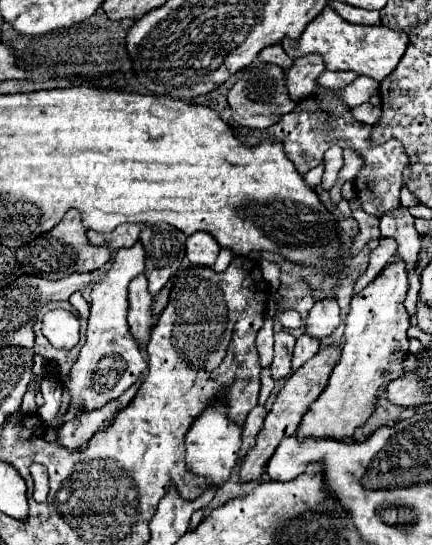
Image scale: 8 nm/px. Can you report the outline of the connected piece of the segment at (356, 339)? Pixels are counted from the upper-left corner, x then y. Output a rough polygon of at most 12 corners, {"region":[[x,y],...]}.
{"region":[[409,270],[353,296],[345,344],[299,438],[349,438],[403,374]]}

